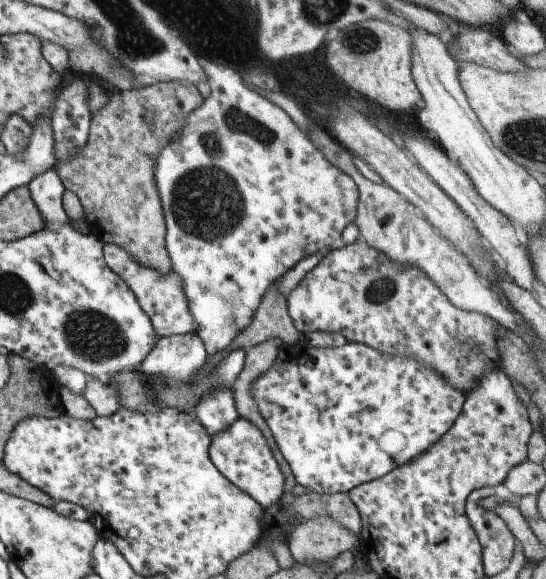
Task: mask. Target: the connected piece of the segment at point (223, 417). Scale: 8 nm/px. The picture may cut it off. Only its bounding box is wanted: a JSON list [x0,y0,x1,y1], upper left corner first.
[193,388,238,437]

